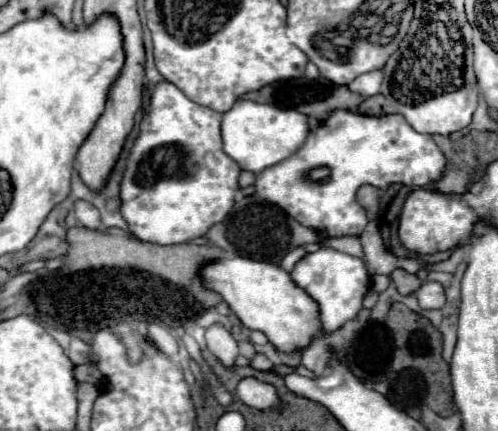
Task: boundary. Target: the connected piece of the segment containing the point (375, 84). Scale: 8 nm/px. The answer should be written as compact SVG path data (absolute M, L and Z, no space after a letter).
M371 70L367 74L361 74L357 76L351 84L349 84L349 90L369 98L369 96L375 96L379 94L381 90L381 82L383 82L383 70Z

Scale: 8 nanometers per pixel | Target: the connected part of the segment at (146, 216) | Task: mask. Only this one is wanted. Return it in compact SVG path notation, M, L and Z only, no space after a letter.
M163 80L151 88L139 136L119 184L121 216L133 236L153 244L183 244L201 238L233 208L241 168L223 150L221 114L185 96Z

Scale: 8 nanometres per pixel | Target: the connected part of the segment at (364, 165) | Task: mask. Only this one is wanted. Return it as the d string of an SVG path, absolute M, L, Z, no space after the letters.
M337 110L315 132L309 132L305 146L293 154L293 158L287 158L285 162L279 162L277 166L271 166L269 170L257 174L257 196L281 206L301 226L313 228L317 232L327 232L325 236L329 238L359 236L367 226L367 222L363 222L363 208L355 200L355 194L361 186L371 184L379 190L387 190L393 184L427 188L429 184L441 180L445 166L445 154L439 150L435 140L429 134L413 130L405 118L401 118L401 114L363 116L357 112Z

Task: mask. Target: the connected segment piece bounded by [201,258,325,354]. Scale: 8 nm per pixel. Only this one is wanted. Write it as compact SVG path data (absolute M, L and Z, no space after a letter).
M221 258L203 266L201 276L205 286L223 296L245 328L261 330L277 350L293 354L297 350L305 350L313 340L325 334L317 302L299 288L281 266L251 258Z

